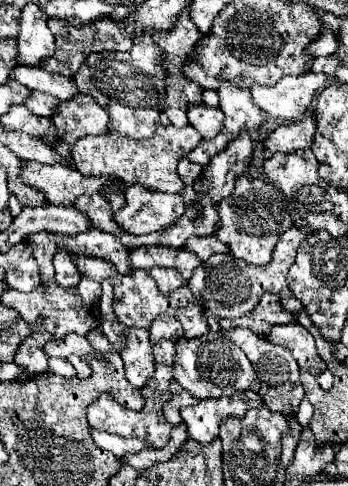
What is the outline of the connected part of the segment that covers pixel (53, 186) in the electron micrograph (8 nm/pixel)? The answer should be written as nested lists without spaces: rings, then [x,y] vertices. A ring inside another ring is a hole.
[[[27,161],[27,167],[23,167],[23,179],[25,183],[29,183],[31,187],[37,187],[39,191],[43,191],[43,195],[49,199],[51,205],[63,205],[63,207],[71,207],[75,205],[77,197],[85,195],[85,193],[101,193],[113,211],[119,211],[121,207],[125,207],[125,195],[119,189],[119,181],[113,175],[81,175],[77,169],[65,167],[61,163],[55,165],[41,165],[37,161]]]

